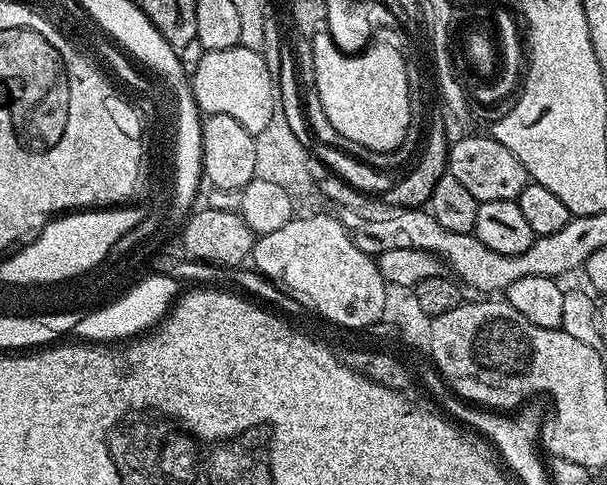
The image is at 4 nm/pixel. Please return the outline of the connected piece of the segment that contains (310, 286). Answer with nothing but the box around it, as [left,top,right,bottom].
[250,213,388,329]

